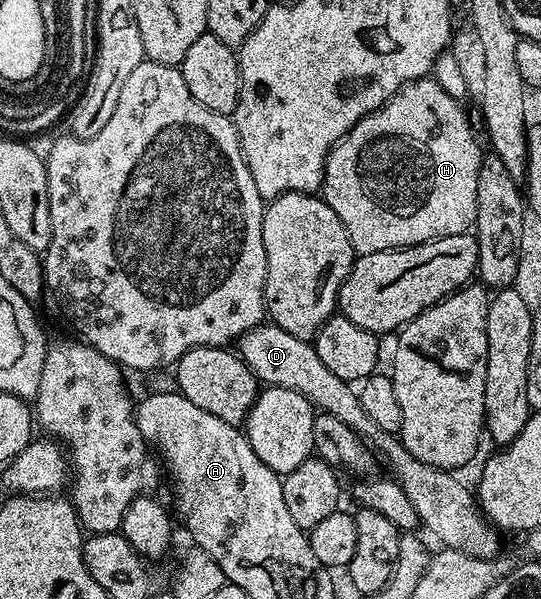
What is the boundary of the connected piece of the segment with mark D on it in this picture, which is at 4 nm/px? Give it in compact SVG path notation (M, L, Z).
M262 325L241 336L239 354L241 360L257 374L262 384L295 389L303 393L303 397L307 397L314 408L320 409L324 414L339 417L343 425L355 429L355 433L361 436L380 458L382 455L389 462L389 467L393 470L392 478L402 487L415 507L420 526L424 529L426 527L438 539L442 548L459 550L481 559L492 559L502 550L502 536L498 528L481 512L474 492L470 488L468 491L464 487L466 484L452 470L427 465L411 457L411 453L407 453L407 449L394 432L379 429L379 425L375 425L375 421L371 421L371 417L363 413L358 392L350 384L335 377L335 373L331 373L331 369L327 369L327 365L319 361L319 353L312 342L291 337L291 333L275 325Z

